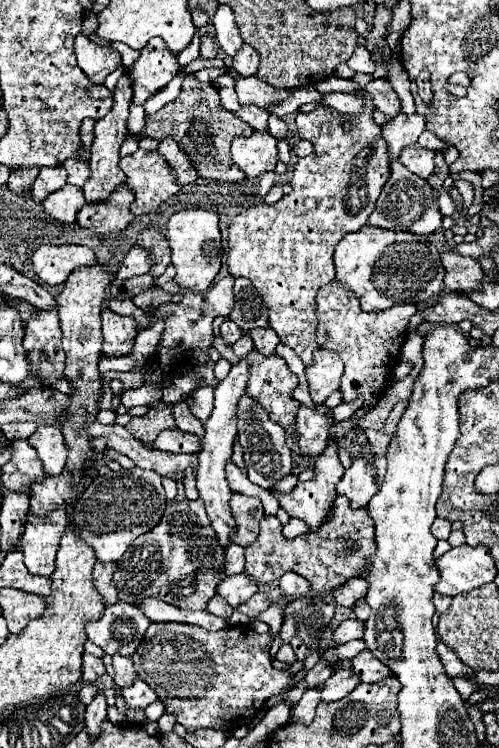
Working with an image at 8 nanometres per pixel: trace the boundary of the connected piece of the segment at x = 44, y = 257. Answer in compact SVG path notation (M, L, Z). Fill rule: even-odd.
M65 244L65 246L39 246L33 254L33 268L41 282L49 286L57 286L65 282L67 274L75 268L97 264L93 250L87 246Z

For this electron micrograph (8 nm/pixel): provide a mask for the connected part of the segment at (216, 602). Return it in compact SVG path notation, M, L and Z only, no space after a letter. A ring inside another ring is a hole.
M213 596L213 598L209 600L209 604L207 604L207 610L209 610L211 614L215 614L215 616L225 618L225 620L229 620L229 616L231 616L231 612L233 612L233 608L231 608L221 596Z

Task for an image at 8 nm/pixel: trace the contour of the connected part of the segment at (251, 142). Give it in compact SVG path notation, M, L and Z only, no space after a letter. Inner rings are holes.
M267 130L253 132L249 138L235 138L231 144L233 162L247 174L247 178L257 178L269 172L277 164L277 138Z

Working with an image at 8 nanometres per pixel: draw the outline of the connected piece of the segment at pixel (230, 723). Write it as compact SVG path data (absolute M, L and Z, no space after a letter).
M153 622L131 658L139 678L157 692L167 706L165 712L173 714L187 732L199 728L235 730L251 724L271 696L291 686L291 676L271 666L269 648L269 634L257 634L249 626L207 632L193 624Z

